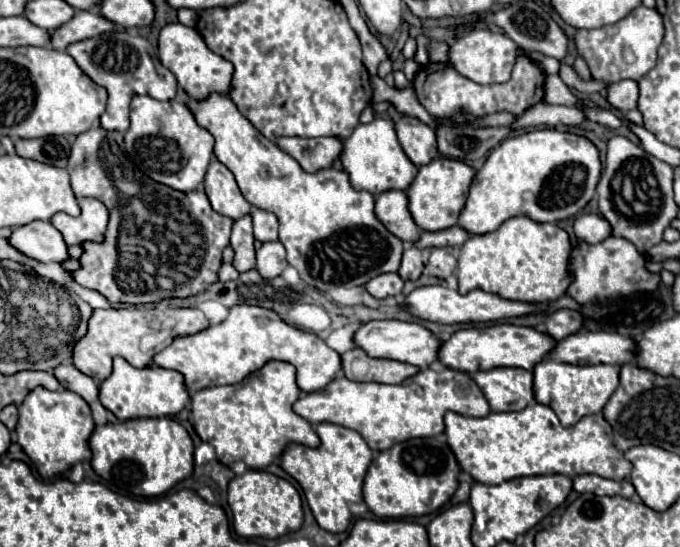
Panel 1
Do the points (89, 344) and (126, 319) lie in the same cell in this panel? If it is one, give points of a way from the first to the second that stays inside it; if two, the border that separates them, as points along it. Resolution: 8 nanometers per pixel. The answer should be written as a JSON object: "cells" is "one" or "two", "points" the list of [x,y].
{"cells":"one","points":[[108,328]]}

